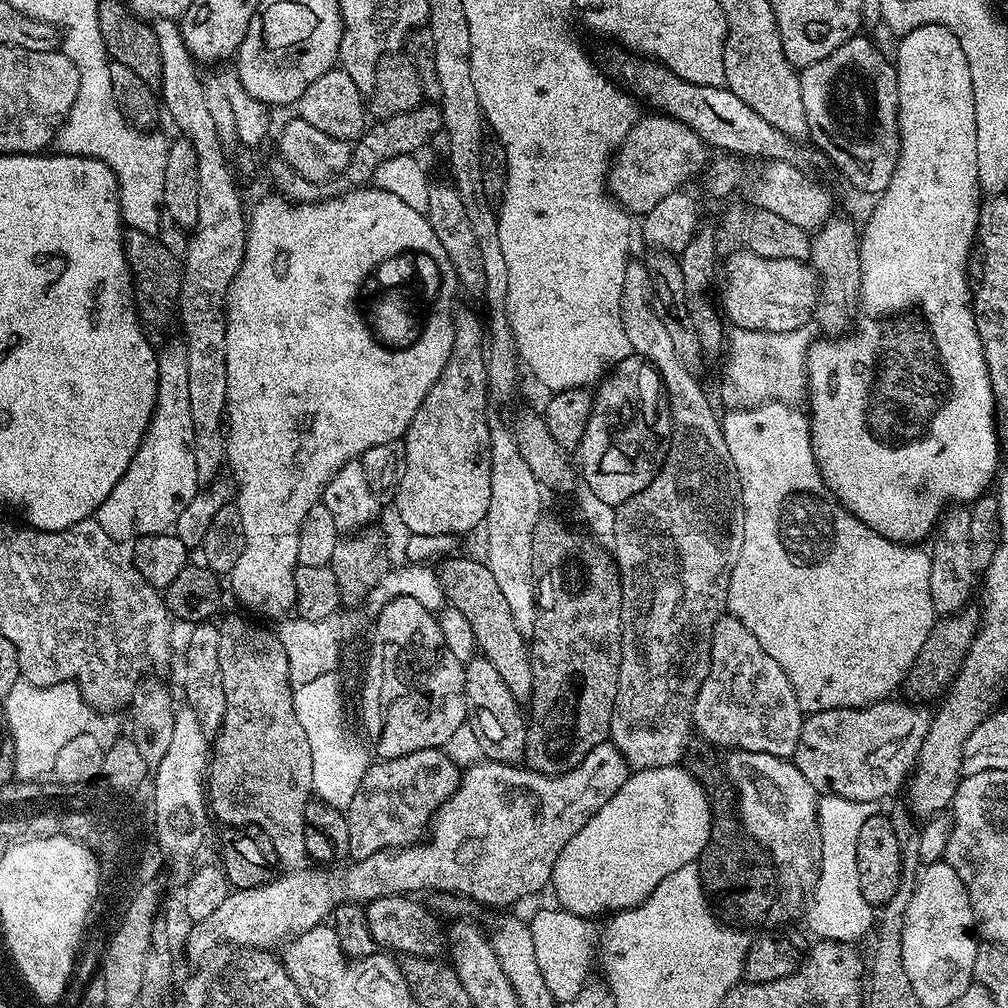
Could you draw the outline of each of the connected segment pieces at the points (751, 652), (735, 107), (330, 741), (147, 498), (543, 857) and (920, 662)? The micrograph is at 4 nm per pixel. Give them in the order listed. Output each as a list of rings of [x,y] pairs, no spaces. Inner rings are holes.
[[[725,614],[712,631],[712,661],[692,707],[695,731],[720,750],[741,748],[758,754],[795,757],[805,713],[794,698],[790,678],[762,650],[758,638],[737,616]]]
[[[620,50],[613,58],[612,72],[611,75],[625,89],[631,90],[637,97],[648,96],[657,113],[670,116],[694,130],[694,134],[698,134],[698,138],[704,141],[709,149],[721,148],[724,151],[721,153],[739,154],[741,157],[764,156],[765,161],[790,162],[790,166],[809,174],[816,174],[819,168],[829,167],[827,156],[819,148],[789,139],[777,128],[770,126],[770,122],[766,122],[762,114],[754,114],[754,110],[750,110],[750,106],[746,106],[746,102],[742,102],[742,98],[738,98],[738,94],[734,94],[726,86],[715,88],[686,82],[663,64],[624,50]]]
[[[331,672],[322,674],[322,678],[295,685],[292,701],[294,714],[298,714],[298,722],[302,722],[302,730],[306,730],[306,738],[310,741],[310,758],[314,762],[312,790],[315,799],[332,808],[346,810],[366,774],[370,752],[363,743],[360,745],[348,733],[348,728],[344,725],[344,700],[340,697],[338,677],[336,672]]]
[[[183,343],[168,344],[158,352],[158,394],[152,411],[152,420],[146,434],[130,462],[126,474],[118,478],[118,486],[110,490],[110,498],[102,502],[94,518],[106,534],[117,538],[150,536],[153,532],[167,532],[178,522],[178,514],[190,506],[201,487],[198,470],[194,470],[194,421],[190,418],[190,378],[186,374],[186,348]]]
[[[611,742],[594,746],[594,750],[582,758],[578,767],[563,772],[561,776],[547,776],[524,766],[481,758],[477,764],[469,764],[463,769],[460,785],[452,797],[436,809],[423,842],[409,844],[396,851],[375,852],[352,862],[349,868],[341,872],[327,872],[329,869],[324,866],[304,866],[299,870],[285,871],[262,886],[229,891],[214,914],[191,925],[192,929],[188,932],[188,956],[195,962],[203,961],[217,951],[215,948],[219,944],[272,950],[275,944],[283,945],[306,930],[325,923],[340,904],[367,902],[383,896],[440,892],[461,898],[469,896],[472,900],[493,904],[496,908],[516,904],[549,887],[554,862],[558,862],[562,846],[566,846],[566,842],[570,842],[570,838],[574,838],[574,834],[578,834],[578,830],[582,830],[582,826],[586,826],[586,822],[594,818],[594,814],[598,814],[598,810],[602,810],[602,806],[606,806],[614,794],[618,794],[629,775],[630,769],[624,755]]]
[[[965,606],[952,615],[941,615],[933,624],[930,634],[926,634],[926,642],[922,642],[922,650],[918,650],[918,658],[914,658],[906,674],[902,685],[903,699],[927,705],[928,700],[937,701],[949,691],[980,629],[981,609],[972,607]]]

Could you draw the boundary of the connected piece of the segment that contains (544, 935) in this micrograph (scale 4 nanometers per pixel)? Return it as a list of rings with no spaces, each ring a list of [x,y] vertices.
[[[544,908],[530,919],[534,954],[538,954],[538,966],[542,970],[542,978],[546,978],[546,986],[550,986],[550,994],[558,1002],[571,1002],[576,999],[590,976],[592,928],[588,924],[591,923],[585,917],[552,908]]]

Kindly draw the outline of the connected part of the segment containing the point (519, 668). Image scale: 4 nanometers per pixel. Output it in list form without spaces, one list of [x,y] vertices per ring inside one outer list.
[[[450,558],[442,566],[438,575],[443,586],[445,601],[462,612],[474,632],[477,649],[490,660],[498,674],[502,675],[510,694],[519,702],[532,699],[533,672],[530,650],[526,638],[514,626],[510,606],[490,573],[485,561],[472,558]]]

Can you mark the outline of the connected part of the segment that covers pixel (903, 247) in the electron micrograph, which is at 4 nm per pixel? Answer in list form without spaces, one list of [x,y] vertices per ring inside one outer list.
[[[931,24],[930,26],[918,26],[918,30],[910,30],[905,36],[899,37],[894,48],[894,63],[896,65],[896,77],[898,78],[898,126],[900,127],[900,157],[898,166],[894,170],[894,178],[890,178],[890,186],[879,193],[876,205],[872,208],[872,213],[868,216],[864,228],[862,224],[862,235],[860,238],[860,302],[854,330],[849,331],[843,338],[820,338],[817,344],[809,343],[806,348],[808,352],[808,404],[812,407],[810,411],[810,427],[812,429],[812,449],[816,464],[820,467],[820,473],[824,479],[824,484],[832,491],[833,496],[840,501],[840,504],[847,512],[854,514],[866,526],[870,526],[878,532],[896,541],[897,544],[909,546],[919,545],[920,540],[927,541],[933,535],[934,529],[941,521],[946,509],[952,505],[967,505],[969,502],[977,500],[979,496],[985,495],[988,488],[993,487],[998,476],[998,469],[1001,467],[1000,447],[1001,441],[998,439],[998,409],[996,406],[996,395],[992,392],[992,383],[988,373],[988,363],[984,357],[984,344],[980,340],[980,330],[978,327],[978,317],[974,311],[974,288],[968,285],[968,255],[974,252],[974,245],[977,243],[976,227],[980,217],[980,205],[982,203],[982,189],[980,186],[980,175],[978,174],[978,130],[976,129],[976,119],[974,118],[974,86],[970,86],[970,66],[966,66],[966,54],[962,54],[960,39],[954,35],[946,26]]]

